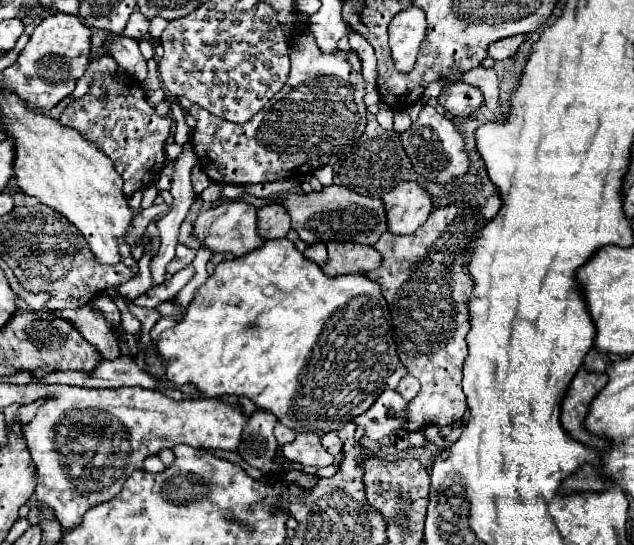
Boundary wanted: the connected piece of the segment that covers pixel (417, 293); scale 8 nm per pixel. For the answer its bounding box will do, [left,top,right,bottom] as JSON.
[364,204,482,432]

